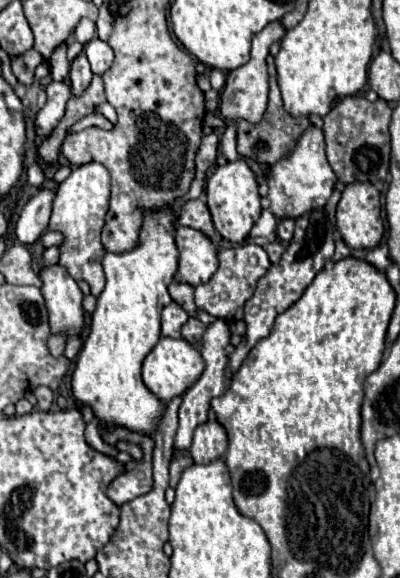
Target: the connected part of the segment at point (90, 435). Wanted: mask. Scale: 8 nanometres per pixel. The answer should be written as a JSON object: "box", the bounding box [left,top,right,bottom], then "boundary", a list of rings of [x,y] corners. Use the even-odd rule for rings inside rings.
{"box":[85,417,119,456],"boundary":[[[94,417],[92,421],[86,426],[85,439],[90,446],[99,452],[111,456],[115,456],[119,453],[119,451],[114,446],[106,444],[102,440],[98,431],[98,419],[96,417]]]}

